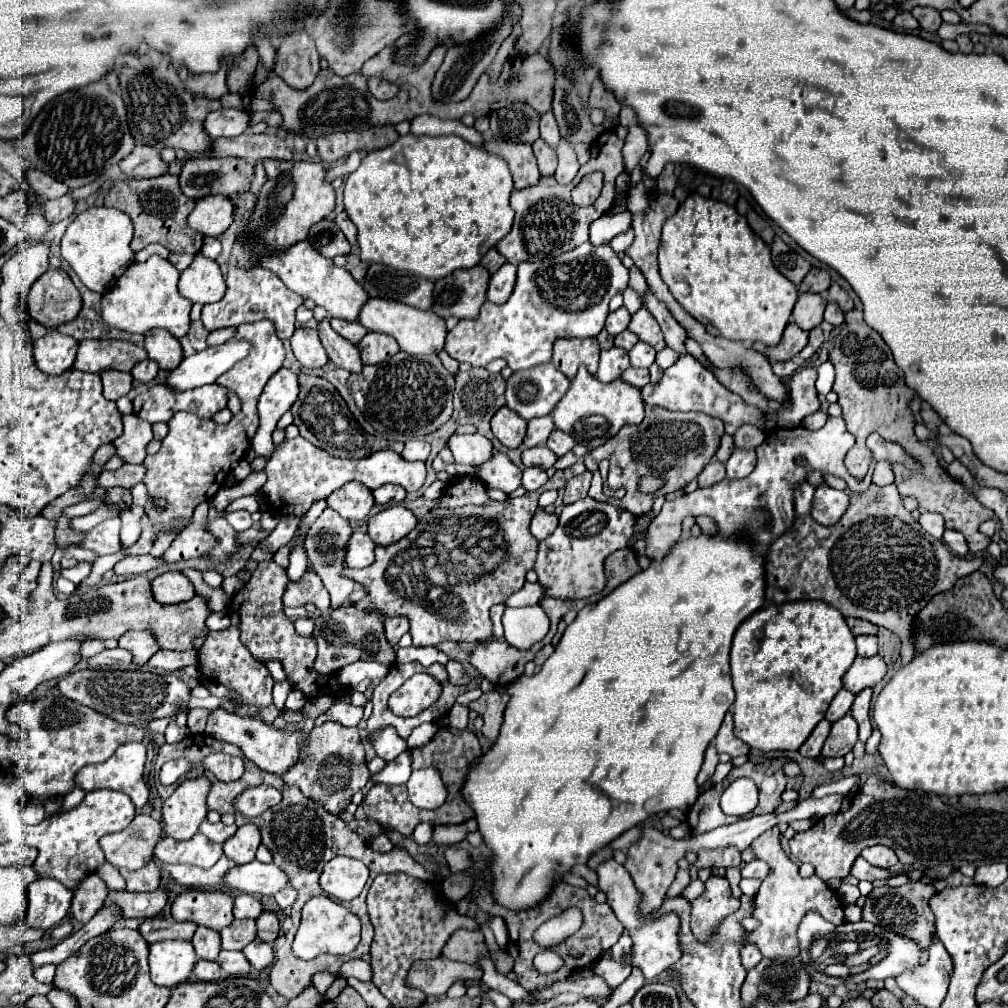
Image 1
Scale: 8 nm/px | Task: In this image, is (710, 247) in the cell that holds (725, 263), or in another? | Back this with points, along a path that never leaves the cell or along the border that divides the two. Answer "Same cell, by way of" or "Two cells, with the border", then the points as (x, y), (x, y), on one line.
Same cell, by way of (716, 249)

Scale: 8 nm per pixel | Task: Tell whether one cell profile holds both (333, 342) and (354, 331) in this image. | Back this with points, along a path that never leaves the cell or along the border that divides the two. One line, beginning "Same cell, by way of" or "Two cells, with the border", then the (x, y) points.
Two cells, with the border (330, 318), (331, 327), (341, 337), (357, 344)

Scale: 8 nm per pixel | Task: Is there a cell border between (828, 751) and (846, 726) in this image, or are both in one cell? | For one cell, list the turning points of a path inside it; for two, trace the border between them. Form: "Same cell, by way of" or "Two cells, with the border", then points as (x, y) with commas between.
Same cell, by way of (831, 753)

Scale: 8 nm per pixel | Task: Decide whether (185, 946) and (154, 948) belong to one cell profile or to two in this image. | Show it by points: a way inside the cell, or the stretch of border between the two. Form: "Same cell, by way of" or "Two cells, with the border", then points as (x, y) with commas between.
Same cell, by way of (159, 954)

